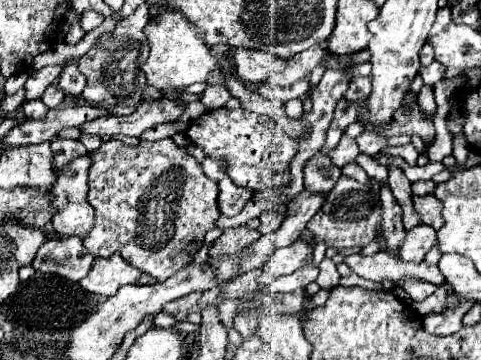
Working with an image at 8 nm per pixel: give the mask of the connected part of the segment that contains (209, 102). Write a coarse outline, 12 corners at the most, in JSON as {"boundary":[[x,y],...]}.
{"boundary":[[207,86],[205,106],[221,108],[231,98],[223,86]]}

